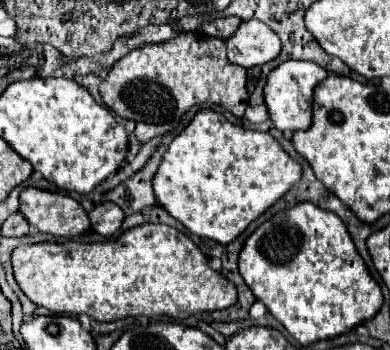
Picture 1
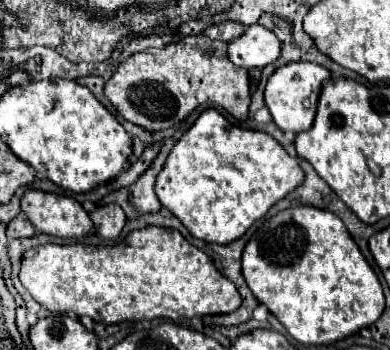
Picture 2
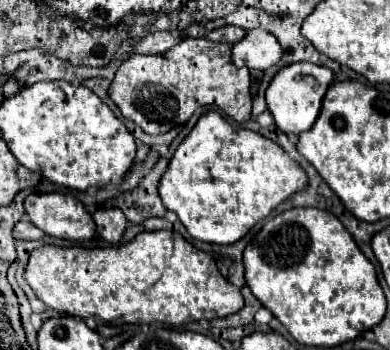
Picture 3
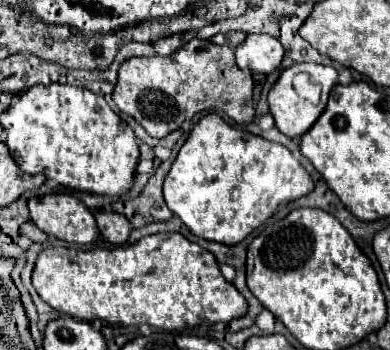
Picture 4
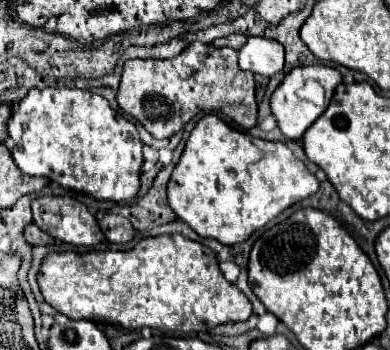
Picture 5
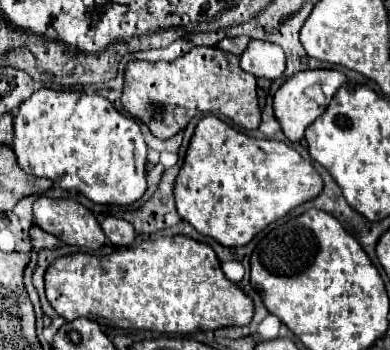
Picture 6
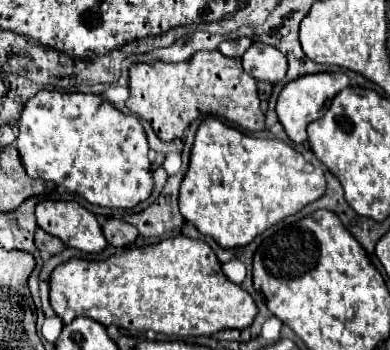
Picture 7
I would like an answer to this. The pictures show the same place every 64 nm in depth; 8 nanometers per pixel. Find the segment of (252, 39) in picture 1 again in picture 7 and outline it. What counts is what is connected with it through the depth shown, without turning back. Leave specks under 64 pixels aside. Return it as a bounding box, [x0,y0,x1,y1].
[242,42,286,84]

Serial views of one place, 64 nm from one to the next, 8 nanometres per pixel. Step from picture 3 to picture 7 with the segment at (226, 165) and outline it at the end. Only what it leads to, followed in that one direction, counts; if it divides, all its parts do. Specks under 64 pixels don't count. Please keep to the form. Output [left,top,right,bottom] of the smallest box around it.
[180,118,326,248]

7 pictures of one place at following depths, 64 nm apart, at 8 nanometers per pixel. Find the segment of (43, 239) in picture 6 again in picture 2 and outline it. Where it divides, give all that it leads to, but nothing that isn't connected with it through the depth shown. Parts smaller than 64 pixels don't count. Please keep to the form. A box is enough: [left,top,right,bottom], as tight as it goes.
[8,216,36,238]

